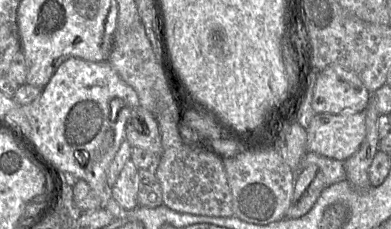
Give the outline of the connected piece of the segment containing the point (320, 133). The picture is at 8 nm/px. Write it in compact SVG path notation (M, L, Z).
M365 113L316 114L306 132L308 152L345 161L359 149L365 137Z

